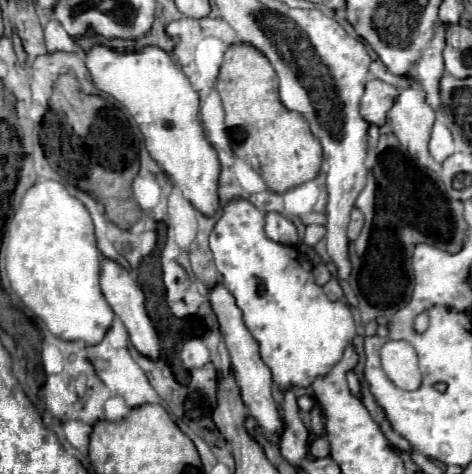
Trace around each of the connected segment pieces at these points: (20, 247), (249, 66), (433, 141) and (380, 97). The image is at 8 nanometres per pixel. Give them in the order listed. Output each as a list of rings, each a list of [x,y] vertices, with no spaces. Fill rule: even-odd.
[[[40,180],[26,194],[24,200],[8,224],[8,248],[6,248],[6,274],[16,296],[30,308],[48,330],[62,340],[82,340],[88,346],[96,346],[112,326],[114,312],[108,308],[104,296],[100,296],[100,250],[94,238],[94,224],[86,206],[68,194],[66,186],[54,180]]]
[[[248,44],[230,46],[224,54],[216,90],[224,104],[226,128],[232,138],[232,148],[234,148],[236,156],[240,156],[244,162],[248,162],[264,178],[266,186],[272,192],[286,192],[294,186],[300,186],[300,184],[316,178],[316,174],[320,172],[320,166],[322,166],[320,142],[316,140],[316,136],[312,136],[304,116],[284,108],[284,104],[280,102],[278,92],[276,92],[276,72],[274,72],[272,64],[268,64],[268,58],[262,52],[256,52],[256,48],[252,48]]]
[[[436,120],[434,130],[432,130],[432,138],[430,138],[430,154],[436,162],[444,162],[452,152],[454,152],[452,132],[448,130],[448,126],[444,122]]]
[[[372,78],[366,84],[366,92],[360,102],[360,114],[368,124],[382,126],[386,122],[386,114],[392,108],[394,100],[398,96],[398,90],[390,84],[384,84],[382,80]]]

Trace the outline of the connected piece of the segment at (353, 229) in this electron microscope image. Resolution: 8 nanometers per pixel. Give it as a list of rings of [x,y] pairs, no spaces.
[[[354,208],[352,210],[352,220],[350,220],[350,226],[348,226],[348,238],[350,240],[358,238],[360,230],[362,230],[362,224],[364,224],[364,214],[358,208]]]

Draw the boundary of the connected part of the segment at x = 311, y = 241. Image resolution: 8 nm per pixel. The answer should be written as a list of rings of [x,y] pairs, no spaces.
[[[310,224],[310,226],[306,226],[306,236],[304,236],[304,242],[306,242],[308,246],[314,246],[316,242],[320,242],[320,240],[324,238],[324,232],[326,232],[326,228],[324,228],[324,226]]]

